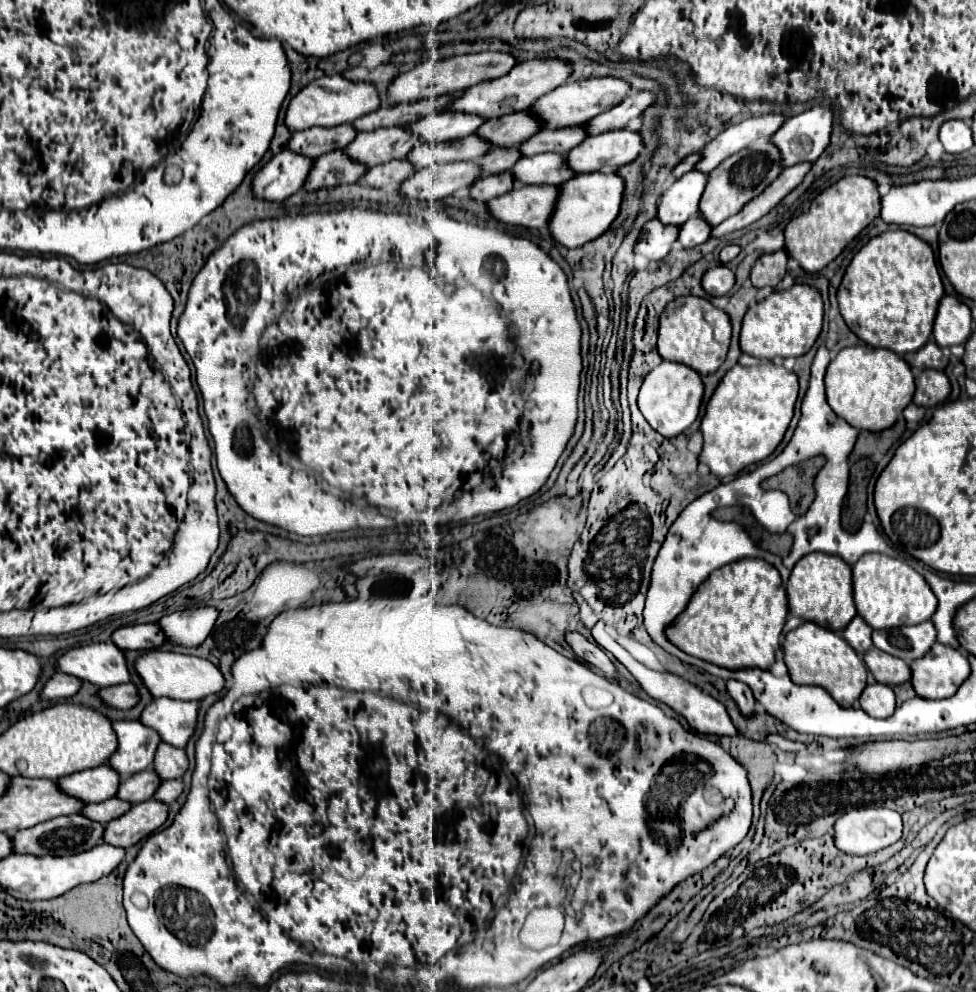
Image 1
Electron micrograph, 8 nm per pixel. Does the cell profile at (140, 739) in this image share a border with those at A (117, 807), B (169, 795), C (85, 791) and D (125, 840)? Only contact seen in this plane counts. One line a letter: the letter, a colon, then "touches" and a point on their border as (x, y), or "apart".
A: apart
B: apart
C: touches (113, 770)
D: apart

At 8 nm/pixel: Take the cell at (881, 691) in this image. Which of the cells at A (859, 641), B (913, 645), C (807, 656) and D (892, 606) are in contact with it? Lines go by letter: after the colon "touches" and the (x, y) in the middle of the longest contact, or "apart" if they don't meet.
A: apart
B: apart
C: touches (861, 692)
D: apart

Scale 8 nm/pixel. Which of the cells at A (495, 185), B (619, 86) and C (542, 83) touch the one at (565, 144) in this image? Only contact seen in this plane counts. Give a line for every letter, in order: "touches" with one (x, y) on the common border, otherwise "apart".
A: apart
B: touches (562, 127)
C: apart

